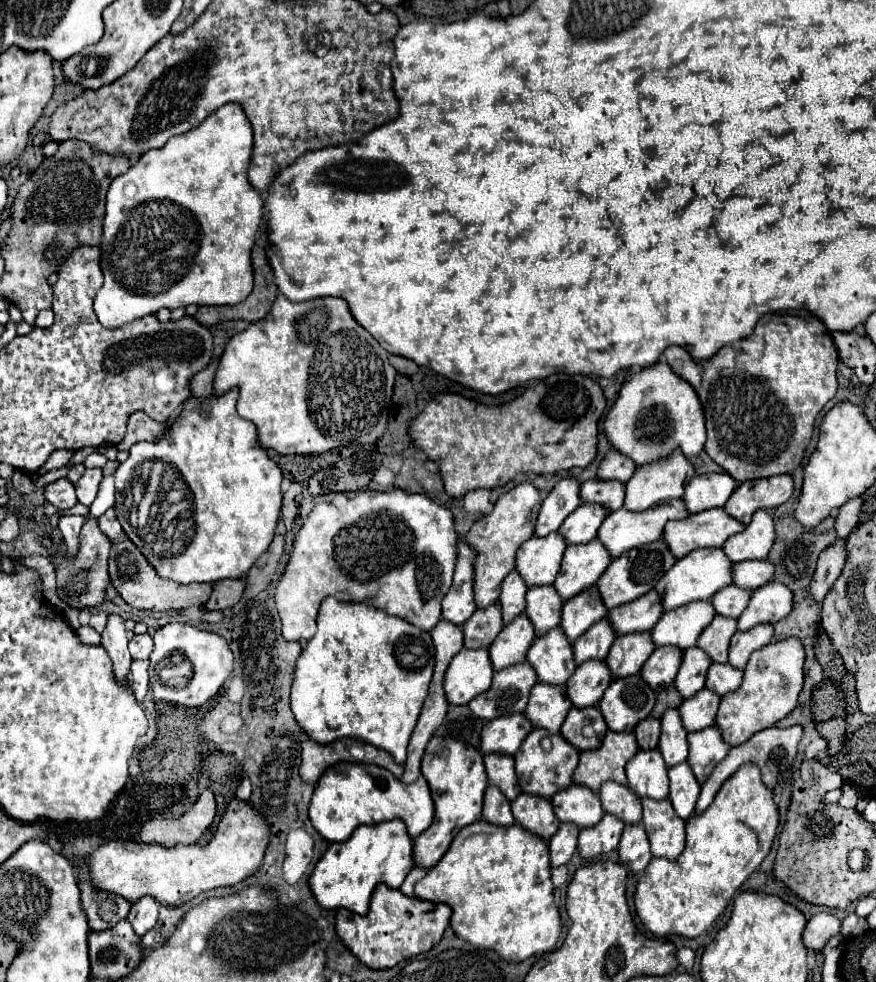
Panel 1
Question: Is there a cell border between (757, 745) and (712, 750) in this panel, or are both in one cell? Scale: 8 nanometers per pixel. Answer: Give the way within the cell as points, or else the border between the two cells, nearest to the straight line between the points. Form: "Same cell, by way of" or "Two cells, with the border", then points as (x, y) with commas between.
Two cells, with the border (701, 784), (705, 783), (709, 778), (717, 763), (720, 763), (727, 756), (731, 746)

